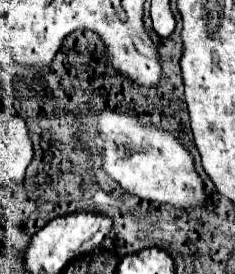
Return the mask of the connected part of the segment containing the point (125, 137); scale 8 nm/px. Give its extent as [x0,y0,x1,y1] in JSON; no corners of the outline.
[97,110,205,207]

